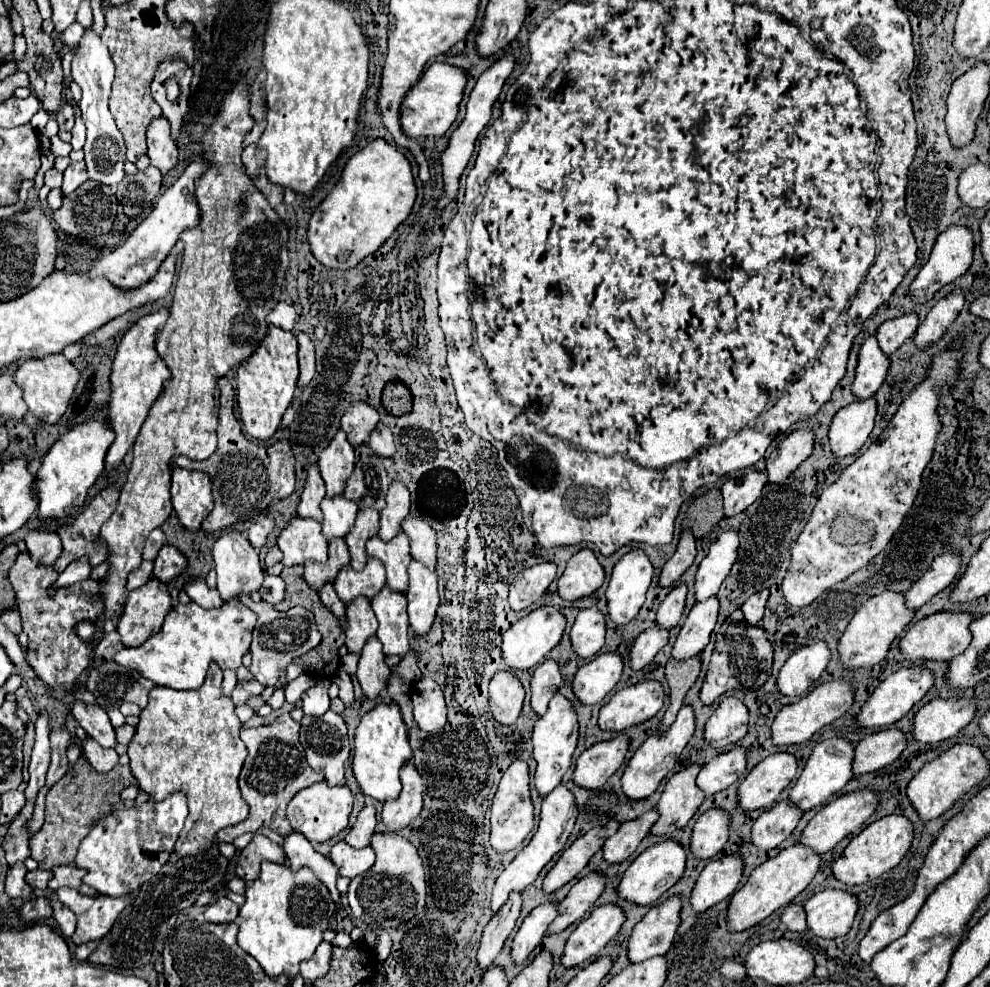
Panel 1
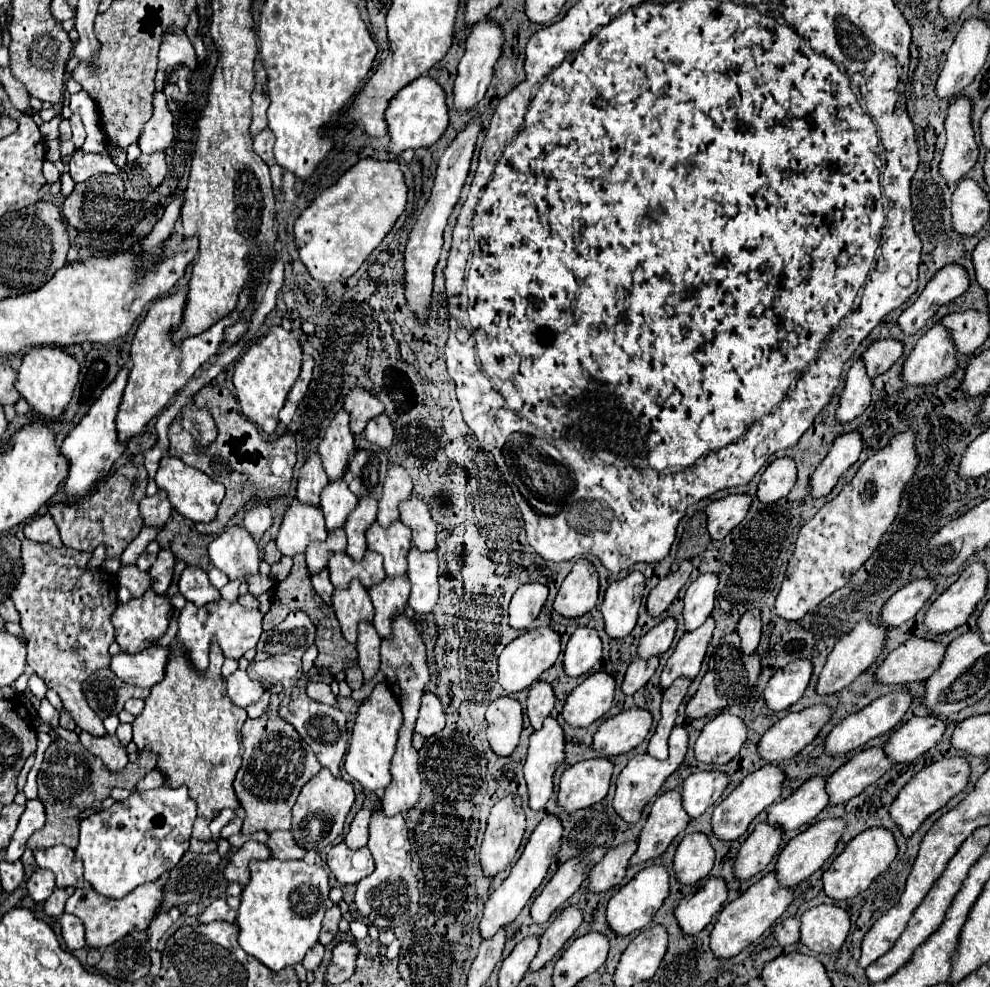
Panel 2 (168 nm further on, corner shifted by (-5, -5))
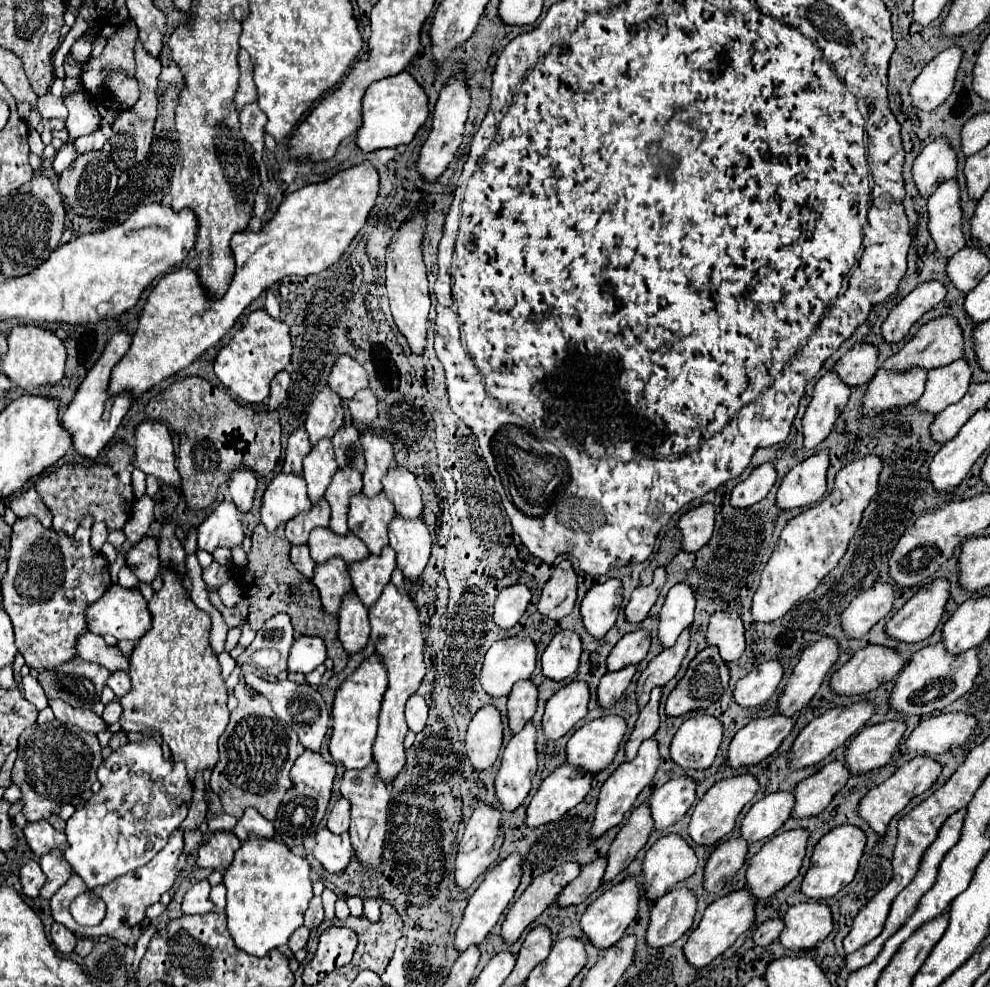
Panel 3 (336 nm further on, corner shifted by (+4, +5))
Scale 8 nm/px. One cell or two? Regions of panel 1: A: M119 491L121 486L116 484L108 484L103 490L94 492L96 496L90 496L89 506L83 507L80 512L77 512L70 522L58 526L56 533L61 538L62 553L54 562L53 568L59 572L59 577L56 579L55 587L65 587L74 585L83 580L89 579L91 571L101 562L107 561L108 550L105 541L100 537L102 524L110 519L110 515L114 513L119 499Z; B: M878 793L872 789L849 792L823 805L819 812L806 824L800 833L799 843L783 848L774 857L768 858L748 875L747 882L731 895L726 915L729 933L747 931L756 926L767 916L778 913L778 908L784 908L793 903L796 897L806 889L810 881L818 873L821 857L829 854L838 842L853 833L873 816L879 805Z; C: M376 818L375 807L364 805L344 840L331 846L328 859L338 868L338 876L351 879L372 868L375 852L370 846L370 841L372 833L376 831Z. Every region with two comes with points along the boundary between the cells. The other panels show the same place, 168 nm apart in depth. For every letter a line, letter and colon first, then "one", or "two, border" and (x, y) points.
A: two, border (93, 568), (84, 555), (72, 561), (59, 573)
B: two, border (798, 843), (804, 844), (821, 856)
C: two, border (344, 839), (349, 845), (356, 848), (369, 846)

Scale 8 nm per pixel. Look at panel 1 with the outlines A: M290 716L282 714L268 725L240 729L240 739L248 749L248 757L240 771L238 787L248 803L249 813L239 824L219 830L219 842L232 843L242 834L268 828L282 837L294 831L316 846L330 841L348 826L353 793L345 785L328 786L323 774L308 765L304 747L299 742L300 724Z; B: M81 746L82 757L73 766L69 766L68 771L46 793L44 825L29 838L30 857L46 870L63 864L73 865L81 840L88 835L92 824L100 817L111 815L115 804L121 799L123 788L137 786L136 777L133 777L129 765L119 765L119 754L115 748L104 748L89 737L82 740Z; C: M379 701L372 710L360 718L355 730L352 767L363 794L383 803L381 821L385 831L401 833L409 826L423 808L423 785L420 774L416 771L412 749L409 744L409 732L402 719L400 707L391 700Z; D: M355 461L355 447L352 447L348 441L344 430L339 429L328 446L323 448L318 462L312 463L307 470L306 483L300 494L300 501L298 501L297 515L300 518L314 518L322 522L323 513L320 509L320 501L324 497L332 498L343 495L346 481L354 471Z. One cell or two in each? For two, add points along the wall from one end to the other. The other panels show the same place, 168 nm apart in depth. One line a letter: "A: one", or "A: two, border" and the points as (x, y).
A: two, border (324, 780), (322, 779), (300, 789), (287, 803), (286, 816), (292, 830)
B: two, border (82, 755), (97, 771), (105, 772), (116, 763), (118, 764)
C: two, border (412, 757), (399, 768), (401, 789), (398, 796), (382, 802)
D: two, border (317, 463), (322, 480), (326, 496)

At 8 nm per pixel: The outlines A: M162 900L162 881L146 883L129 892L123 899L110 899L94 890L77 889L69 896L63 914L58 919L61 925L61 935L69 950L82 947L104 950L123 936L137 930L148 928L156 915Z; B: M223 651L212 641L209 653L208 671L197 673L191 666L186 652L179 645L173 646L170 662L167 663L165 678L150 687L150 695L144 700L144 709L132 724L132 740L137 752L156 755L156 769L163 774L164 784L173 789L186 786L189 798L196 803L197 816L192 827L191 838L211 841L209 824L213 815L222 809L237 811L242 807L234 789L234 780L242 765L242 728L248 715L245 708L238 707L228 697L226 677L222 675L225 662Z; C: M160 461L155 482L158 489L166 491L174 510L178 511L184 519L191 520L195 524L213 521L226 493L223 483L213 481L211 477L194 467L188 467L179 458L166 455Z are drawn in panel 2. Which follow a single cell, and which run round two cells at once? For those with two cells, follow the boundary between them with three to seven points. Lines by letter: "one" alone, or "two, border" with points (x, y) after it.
A: two, border (64, 912), (69, 912), (80, 920), (84, 929), (86, 945)
B: one
C: one

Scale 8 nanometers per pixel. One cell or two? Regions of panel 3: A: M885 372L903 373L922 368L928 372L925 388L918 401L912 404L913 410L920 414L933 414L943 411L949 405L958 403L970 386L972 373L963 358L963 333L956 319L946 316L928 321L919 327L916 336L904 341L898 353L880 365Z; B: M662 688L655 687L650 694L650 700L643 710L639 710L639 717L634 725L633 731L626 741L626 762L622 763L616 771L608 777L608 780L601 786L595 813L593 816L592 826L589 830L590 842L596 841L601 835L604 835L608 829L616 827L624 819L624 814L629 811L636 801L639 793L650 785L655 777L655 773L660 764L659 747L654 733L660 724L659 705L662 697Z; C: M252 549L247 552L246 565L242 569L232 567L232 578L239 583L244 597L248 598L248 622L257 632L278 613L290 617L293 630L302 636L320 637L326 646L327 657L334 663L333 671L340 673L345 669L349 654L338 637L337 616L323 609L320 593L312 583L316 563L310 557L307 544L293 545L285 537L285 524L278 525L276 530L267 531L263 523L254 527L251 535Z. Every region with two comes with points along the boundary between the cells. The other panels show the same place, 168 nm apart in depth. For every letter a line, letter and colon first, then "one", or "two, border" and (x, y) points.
A: two, border (962, 358), (957, 358), (943, 367), (932, 368), (928, 372)
B: two, border (652, 738), (646, 739), (637, 748), (637, 752), (632, 760), (626, 762)
C: two, border (291, 544), (288, 553), (293, 566), (310, 580)

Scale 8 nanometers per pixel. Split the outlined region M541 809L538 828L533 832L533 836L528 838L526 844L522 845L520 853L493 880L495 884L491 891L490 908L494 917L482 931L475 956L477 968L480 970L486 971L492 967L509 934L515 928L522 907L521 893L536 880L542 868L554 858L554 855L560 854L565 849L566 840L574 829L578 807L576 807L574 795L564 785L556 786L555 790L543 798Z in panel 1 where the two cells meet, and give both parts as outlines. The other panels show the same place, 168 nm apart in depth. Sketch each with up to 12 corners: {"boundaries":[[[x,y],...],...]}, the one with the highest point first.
{"boundaries":[[[564,785],[543,798],[538,828],[493,880],[494,915],[565,849],[578,807]],[[511,892],[486,924],[475,956],[477,968],[492,967],[515,928],[521,892]]]}

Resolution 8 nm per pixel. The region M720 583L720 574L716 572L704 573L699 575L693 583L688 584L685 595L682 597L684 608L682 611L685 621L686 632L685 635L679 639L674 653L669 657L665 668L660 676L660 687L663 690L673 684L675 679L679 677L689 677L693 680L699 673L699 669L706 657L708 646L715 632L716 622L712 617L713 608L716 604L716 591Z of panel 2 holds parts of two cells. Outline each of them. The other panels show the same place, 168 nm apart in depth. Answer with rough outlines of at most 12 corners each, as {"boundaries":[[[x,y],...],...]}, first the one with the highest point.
{"boundaries":[[[720,574],[699,575],[682,597],[687,631],[705,624]],[[715,626],[686,631],[660,676],[668,689],[679,677],[698,675]]]}

